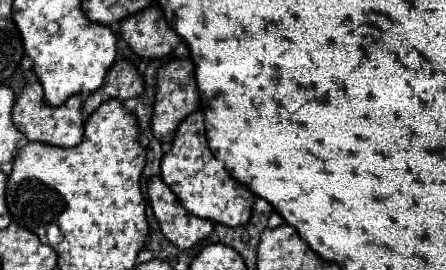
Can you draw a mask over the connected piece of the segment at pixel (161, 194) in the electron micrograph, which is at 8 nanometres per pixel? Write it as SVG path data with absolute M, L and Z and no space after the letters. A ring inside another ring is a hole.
M152 176L148 180L148 198L158 218L162 234L180 250L188 250L200 240L212 234L214 224L200 216L190 214L178 200L178 196L160 180L160 176Z

